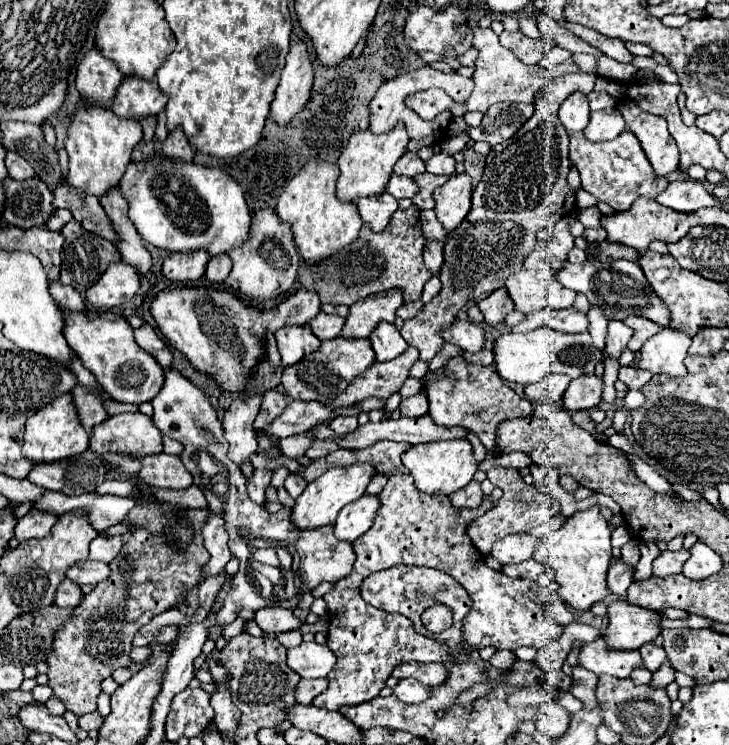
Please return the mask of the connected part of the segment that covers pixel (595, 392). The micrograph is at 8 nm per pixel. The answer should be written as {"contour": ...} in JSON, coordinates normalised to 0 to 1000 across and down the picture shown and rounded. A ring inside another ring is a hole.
{"contour":[[[797,505],[797,507],[783,510],[770,540],[772,540],[772,548],[778,553],[811,550],[824,540],[824,526],[827,526],[827,510],[824,507]]]}

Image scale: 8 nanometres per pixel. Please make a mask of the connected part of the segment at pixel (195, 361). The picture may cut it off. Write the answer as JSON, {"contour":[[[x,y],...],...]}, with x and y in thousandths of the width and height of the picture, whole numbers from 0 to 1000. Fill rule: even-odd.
{"contour":[[[284,384],[229,387],[210,403],[207,421],[232,462],[251,472],[267,497],[281,499],[309,526],[333,526],[344,513],[344,499],[364,475],[366,446],[377,446],[385,491],[407,489],[418,475],[435,472],[440,464],[429,446],[424,446],[424,438],[416,438],[440,416],[438,397],[432,392],[410,389],[374,416],[355,416],[336,408],[339,405],[328,403],[317,392],[300,392]]]}

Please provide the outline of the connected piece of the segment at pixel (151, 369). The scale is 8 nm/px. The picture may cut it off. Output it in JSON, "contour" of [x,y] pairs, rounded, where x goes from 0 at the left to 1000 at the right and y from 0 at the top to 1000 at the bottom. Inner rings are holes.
{"contour":[[[86,419],[89,456],[103,470],[114,491],[133,507],[139,521],[160,540],[207,540],[224,518],[221,489],[193,470],[182,456],[182,440],[169,424],[155,419]]]}

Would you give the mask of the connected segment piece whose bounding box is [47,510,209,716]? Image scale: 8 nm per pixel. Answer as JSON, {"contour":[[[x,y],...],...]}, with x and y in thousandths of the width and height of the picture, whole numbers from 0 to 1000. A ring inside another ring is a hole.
{"contour":[[[257,685],[251,690],[267,714],[257,741],[246,741],[229,725],[207,719],[199,711],[180,714],[160,752],[150,757],[150,779],[133,784],[130,792],[117,800],[111,813],[100,819],[100,830],[78,848],[64,881],[64,907],[73,934],[78,934],[95,956],[106,961],[130,956],[139,915],[160,897],[177,897],[182,891],[182,854],[191,843],[210,827],[254,808],[254,800],[278,779],[278,760],[287,754],[287,741],[278,736],[273,714],[287,687]]]}

